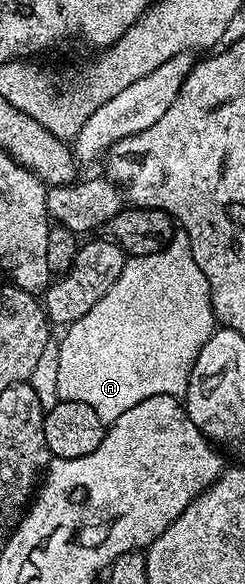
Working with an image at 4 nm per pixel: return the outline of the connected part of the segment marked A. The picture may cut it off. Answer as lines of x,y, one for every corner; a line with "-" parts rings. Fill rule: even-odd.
177,232
158,253
141,258
129,257
125,261
122,276
114,280
110,292
106,292
106,296
102,296
102,300
98,300
98,304
94,304
94,308
82,316
82,320
73,322
63,331
60,350
55,341
50,340
46,344
34,367
30,384
44,411
54,408
54,404
60,401
78,400
78,404
90,404
100,419
110,424
118,420
122,412
130,412
134,404
142,404
142,400
150,396
185,394
194,360
198,360
202,344
210,340
217,326
206,276
202,276
202,268
194,264
188,235

